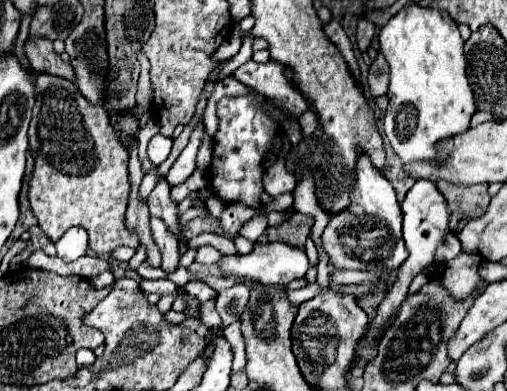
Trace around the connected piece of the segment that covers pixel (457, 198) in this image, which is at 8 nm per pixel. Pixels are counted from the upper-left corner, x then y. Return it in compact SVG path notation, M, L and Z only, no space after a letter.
M439 179L437 189L443 193L447 207L451 211L449 217L449 231L459 233L469 221L481 217L491 201L491 195L487 191L487 183L483 185L451 185L443 179Z

